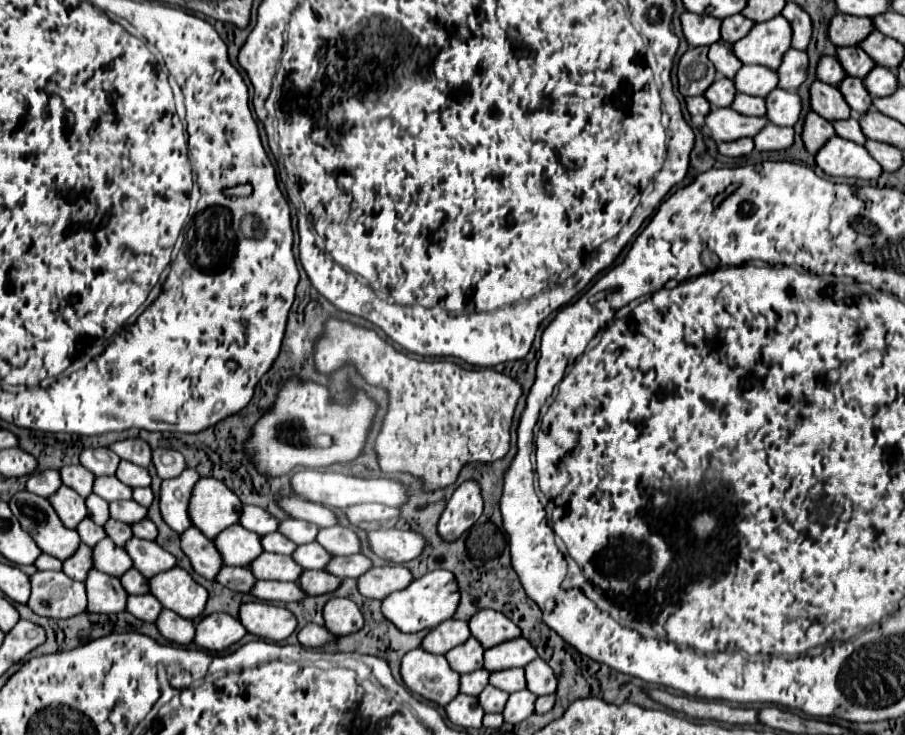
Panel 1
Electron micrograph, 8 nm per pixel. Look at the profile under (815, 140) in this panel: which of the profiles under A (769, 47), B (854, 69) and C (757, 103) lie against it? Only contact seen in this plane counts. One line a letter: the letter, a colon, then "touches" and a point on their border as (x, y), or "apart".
A: apart
B: apart
C: apart

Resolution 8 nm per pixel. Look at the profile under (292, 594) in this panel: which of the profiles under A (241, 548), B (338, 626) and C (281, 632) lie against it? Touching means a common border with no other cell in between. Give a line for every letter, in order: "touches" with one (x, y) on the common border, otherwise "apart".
A: apart
B: apart
C: touches (268, 601)

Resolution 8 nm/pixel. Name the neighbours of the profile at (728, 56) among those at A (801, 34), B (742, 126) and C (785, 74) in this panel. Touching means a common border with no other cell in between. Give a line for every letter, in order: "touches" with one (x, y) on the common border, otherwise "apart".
A: apart
B: apart
C: apart

